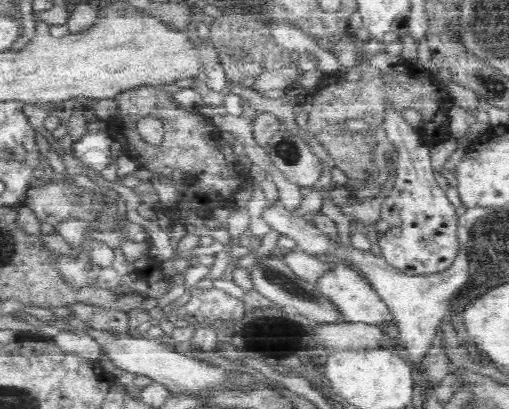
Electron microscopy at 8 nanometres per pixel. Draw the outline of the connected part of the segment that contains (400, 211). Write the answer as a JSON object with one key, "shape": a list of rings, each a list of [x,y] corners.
{"shape":[[[383,82],[380,91],[384,98],[384,128],[397,153],[396,182],[380,205],[380,219],[373,224],[374,233],[390,265],[408,275],[435,274],[448,269],[458,255],[455,208],[435,181],[428,150],[431,140],[404,119]]]}

